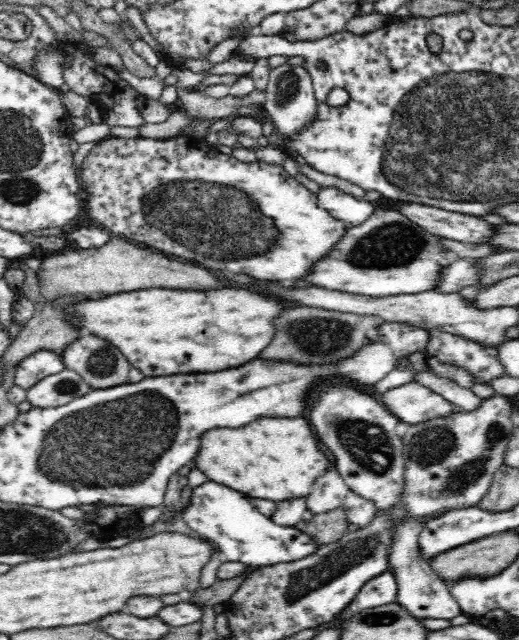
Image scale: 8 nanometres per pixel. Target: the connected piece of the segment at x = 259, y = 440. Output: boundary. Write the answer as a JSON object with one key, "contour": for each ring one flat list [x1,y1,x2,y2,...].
{"contour":[[256,418,254,422,242,428,210,430,204,434,204,438,200,438,200,450,196,458,193,458,192,464,196,464,193,467,206,474,206,478,212,482,244,492,252,498,264,498,272,502,280,502,294,496,306,496,314,478,328,468,326,456,322,456,322,452,318,450,318,442,308,422,302,418]]}

